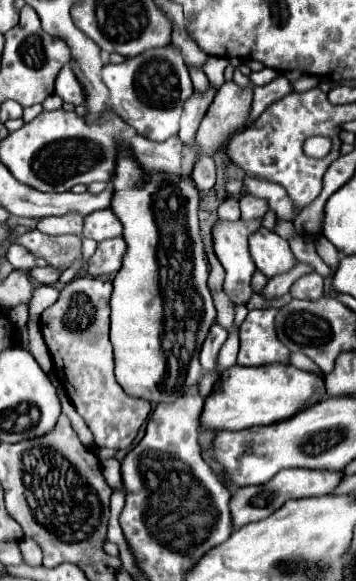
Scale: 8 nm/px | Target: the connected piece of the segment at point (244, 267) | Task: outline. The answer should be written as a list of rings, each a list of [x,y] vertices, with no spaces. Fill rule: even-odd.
[[[261,218],[257,220],[239,220],[239,222],[225,222],[225,220],[217,220],[213,224],[213,250],[221,262],[221,266],[225,268],[225,294],[229,294],[233,304],[247,304],[247,300],[251,298],[253,290],[251,290],[251,276],[255,272],[253,266],[253,258],[249,254],[249,244],[247,238],[249,234],[253,234],[255,230],[261,228]]]

